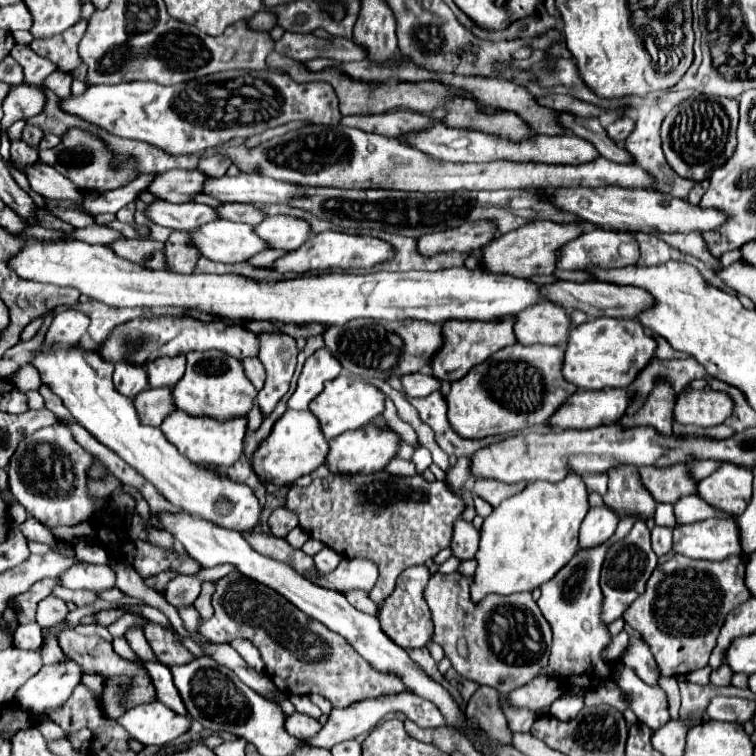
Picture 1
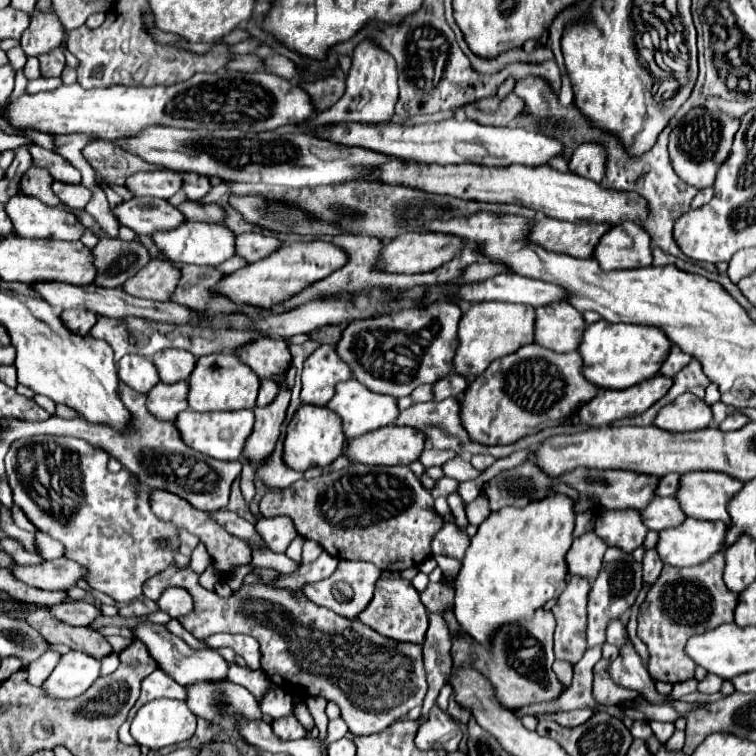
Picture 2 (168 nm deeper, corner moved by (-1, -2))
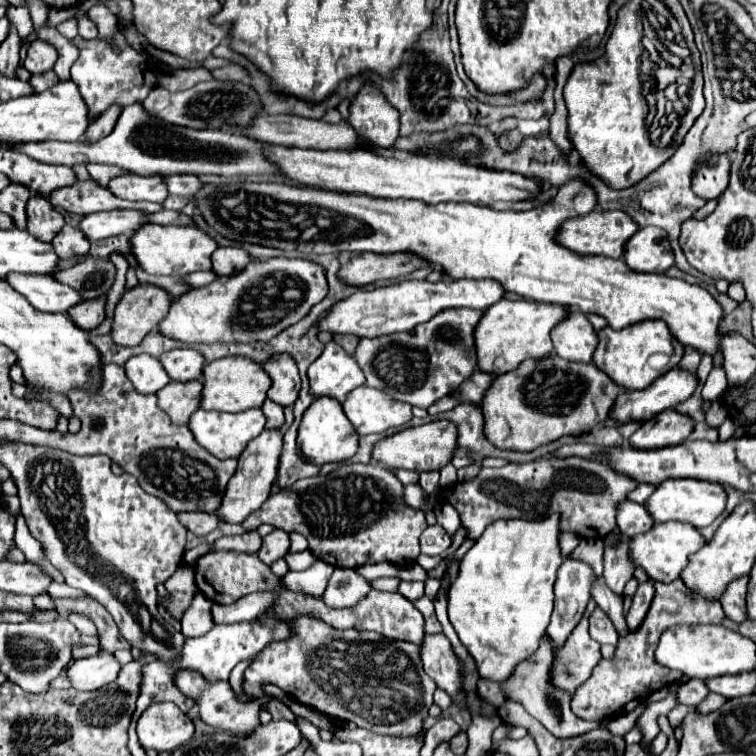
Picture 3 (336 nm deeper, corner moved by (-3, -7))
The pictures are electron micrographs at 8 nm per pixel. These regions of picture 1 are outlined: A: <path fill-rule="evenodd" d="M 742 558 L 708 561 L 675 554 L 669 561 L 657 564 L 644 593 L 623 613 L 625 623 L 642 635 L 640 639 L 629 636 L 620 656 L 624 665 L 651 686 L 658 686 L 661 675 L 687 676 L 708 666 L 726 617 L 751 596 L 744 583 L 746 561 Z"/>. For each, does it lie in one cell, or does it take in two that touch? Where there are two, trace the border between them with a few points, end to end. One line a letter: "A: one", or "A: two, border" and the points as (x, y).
A: two, border (641, 637), (648, 646), (660, 675)

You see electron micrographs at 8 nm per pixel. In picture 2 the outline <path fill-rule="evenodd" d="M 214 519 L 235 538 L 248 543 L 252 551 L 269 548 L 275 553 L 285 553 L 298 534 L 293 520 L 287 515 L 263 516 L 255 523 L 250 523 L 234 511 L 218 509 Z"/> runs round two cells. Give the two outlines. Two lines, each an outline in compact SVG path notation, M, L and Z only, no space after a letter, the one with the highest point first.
M218 509L218 511L215 512L214 519L231 535L234 535L235 538L239 538L248 543L252 551L255 551L255 549L268 548L262 536L259 535L254 523L243 519L238 513L228 509Z
M287 515L263 516L254 525L269 550L275 553L285 553L293 538L298 534L293 520Z

